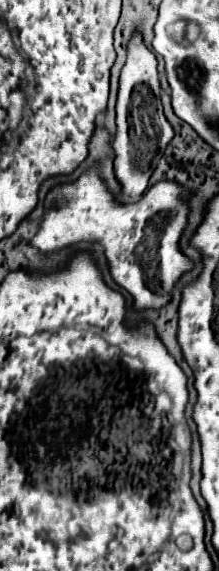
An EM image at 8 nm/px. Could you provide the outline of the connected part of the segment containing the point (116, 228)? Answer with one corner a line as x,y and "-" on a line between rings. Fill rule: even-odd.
89,169
75,183
59,185
47,195
45,219
41,231
31,243
41,251
57,251
81,241
101,243
109,259
112,278
133,295
135,309
159,309
171,299
175,281
194,267
191,259
179,251
179,237
187,225
189,213
183,201
187,195
189,191
179,183
163,181
147,189
143,199
137,203
119,205
97,175
97,169
-
57,201
59,209
53,209
-
144,272
151,275
144,279

